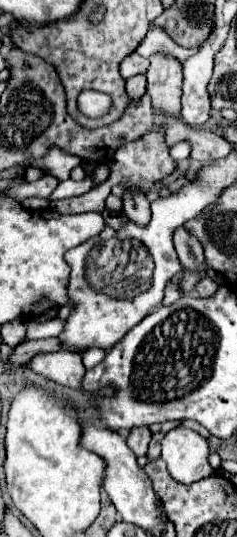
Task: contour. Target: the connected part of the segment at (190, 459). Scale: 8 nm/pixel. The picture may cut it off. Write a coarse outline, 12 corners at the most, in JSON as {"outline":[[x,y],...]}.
{"outline":[[189,428],[165,434],[161,458],[181,484],[215,474],[207,440]]}

